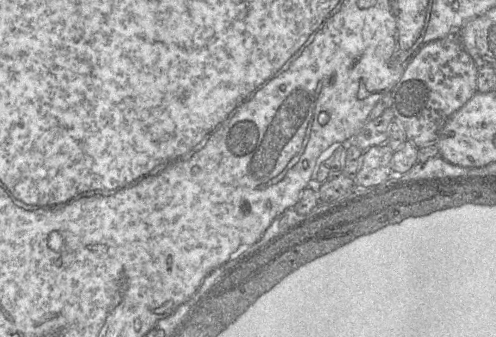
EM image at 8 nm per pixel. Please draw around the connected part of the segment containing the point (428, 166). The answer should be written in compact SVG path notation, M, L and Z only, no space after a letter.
M436 156L428 159L425 162L417 162L407 172L392 171L389 178L381 184L385 184L386 188L383 188L384 190L401 181L420 178L464 175L464 172L469 172L469 170L472 169L474 169L474 167L459 166L448 162L441 156Z

